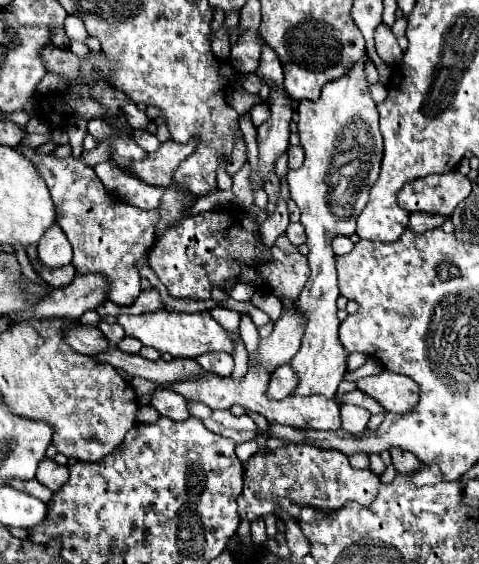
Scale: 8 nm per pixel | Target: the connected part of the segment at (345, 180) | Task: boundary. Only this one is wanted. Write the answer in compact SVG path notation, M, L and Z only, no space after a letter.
M368 56L352 62L348 74L324 84L316 102L304 100L298 104L298 134L306 160L298 170L286 174L290 196L300 208L300 222L306 228L306 244L310 246L310 278L300 292L296 304L306 314L308 324L302 336L302 346L292 358L290 366L298 376L298 386L292 396L322 394L334 398L338 384L346 372L344 348L340 348L336 316L336 298L340 296L336 284L336 266L332 238L352 236L356 230L356 216L368 202L368 192L380 174L382 136L378 130L376 102L368 92L364 64Z

